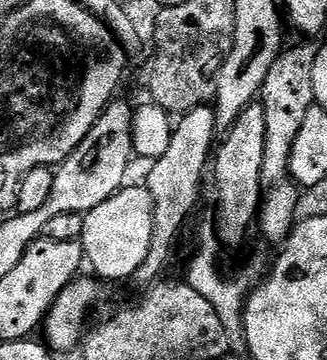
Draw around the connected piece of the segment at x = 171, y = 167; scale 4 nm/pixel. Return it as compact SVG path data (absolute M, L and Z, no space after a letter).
M207 105L186 111L177 116L173 124L172 141L168 141L168 150L164 157L149 164L144 186L152 197L152 245L144 265L140 265L136 279L142 285L149 285L163 274L166 262L174 251L174 242L178 239L178 230L186 223L186 218L198 203L198 194L202 191L202 174L207 174L212 152L216 147L216 117L213 106Z

